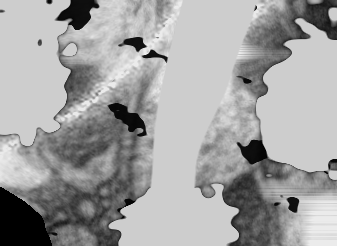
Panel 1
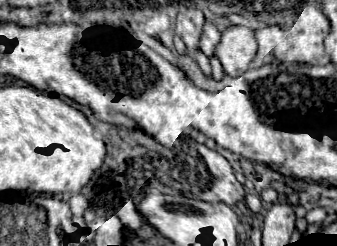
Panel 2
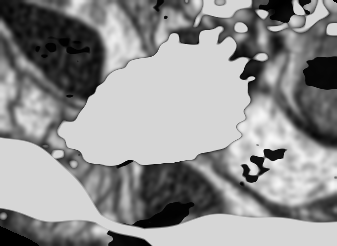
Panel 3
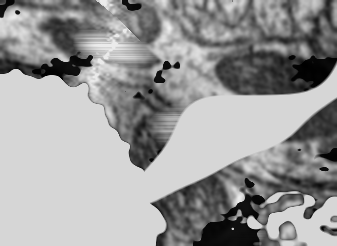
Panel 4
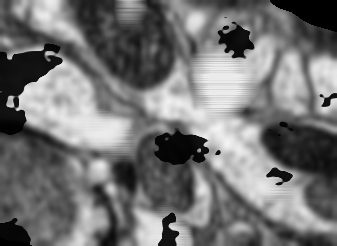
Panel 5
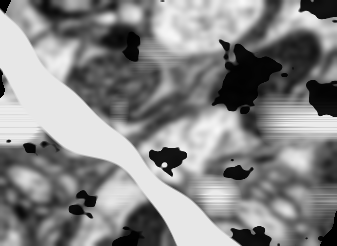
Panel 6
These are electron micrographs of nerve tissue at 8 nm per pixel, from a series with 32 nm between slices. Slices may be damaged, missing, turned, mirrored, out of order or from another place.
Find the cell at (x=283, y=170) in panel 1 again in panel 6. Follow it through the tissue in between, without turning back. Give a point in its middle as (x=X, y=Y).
(x=255, y=215)

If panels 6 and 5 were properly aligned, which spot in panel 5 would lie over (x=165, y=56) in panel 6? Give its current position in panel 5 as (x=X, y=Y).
(x=136, y=131)

